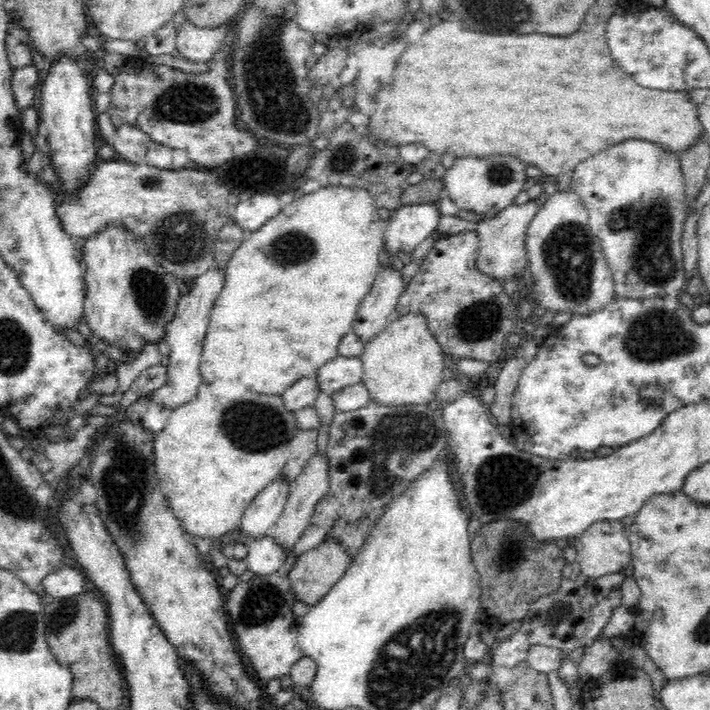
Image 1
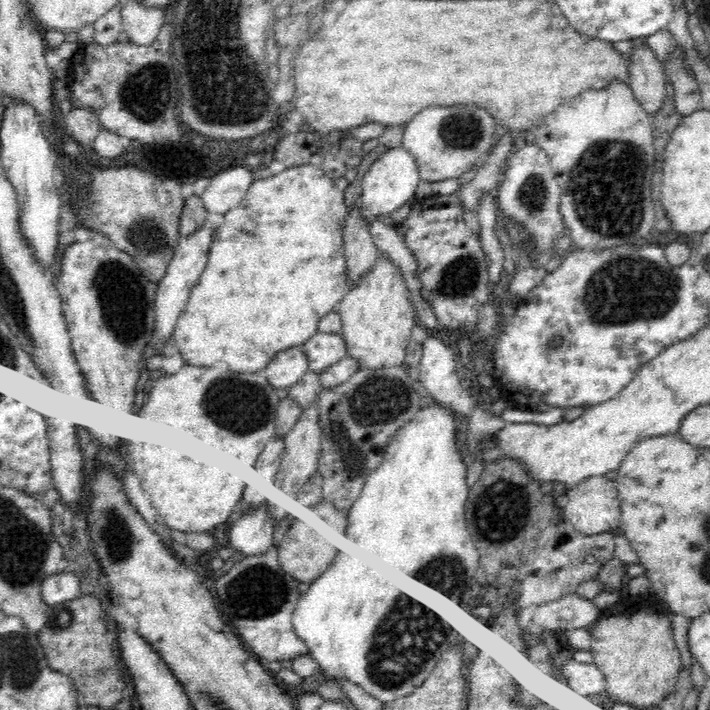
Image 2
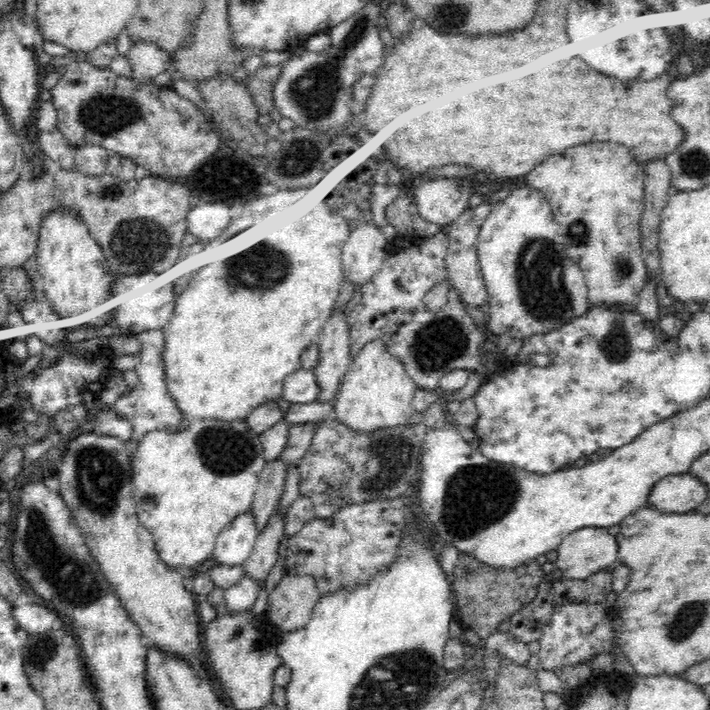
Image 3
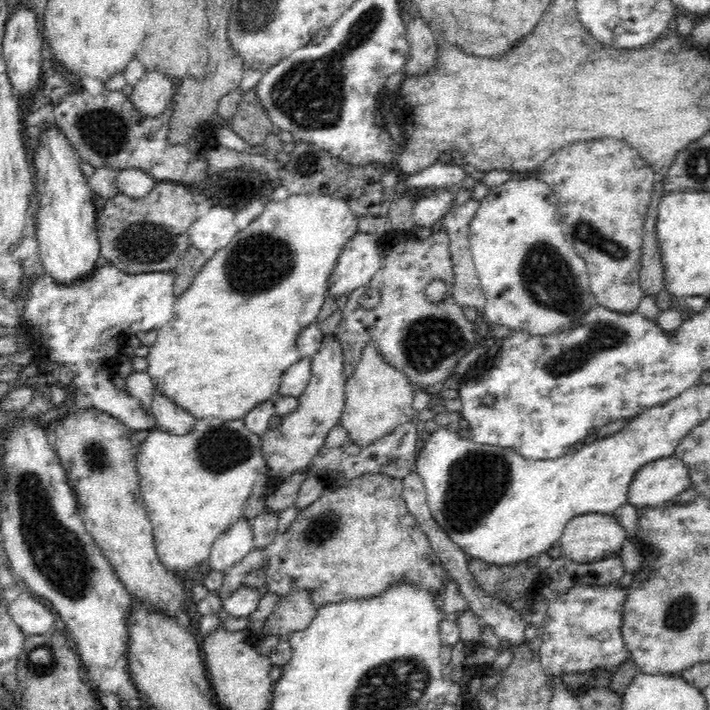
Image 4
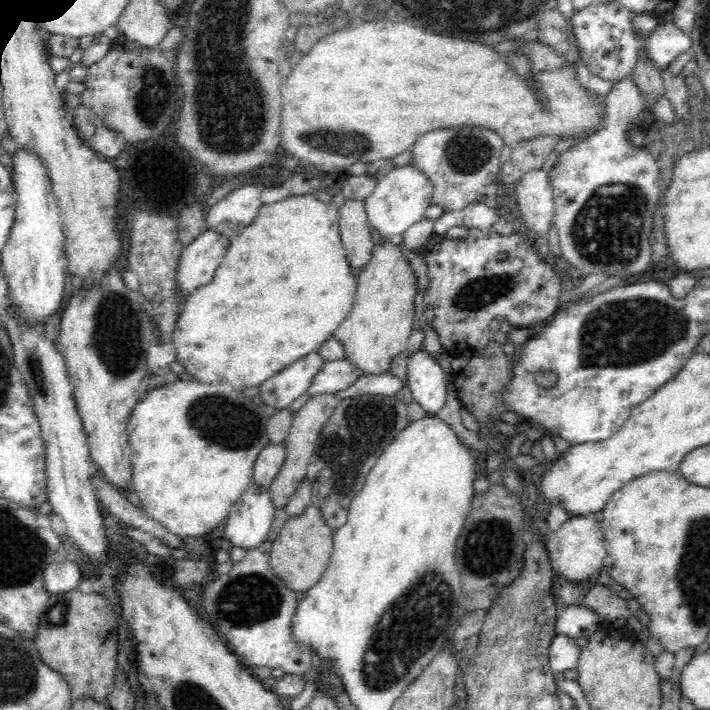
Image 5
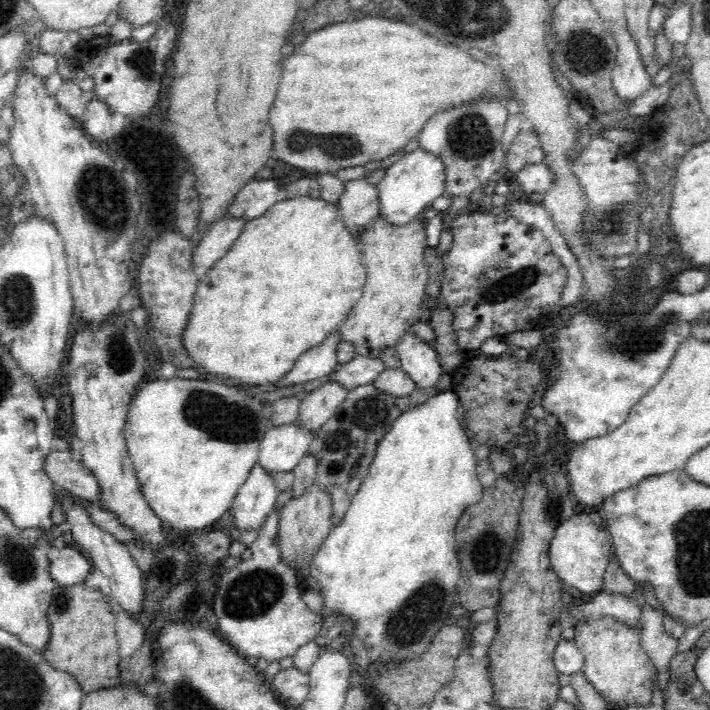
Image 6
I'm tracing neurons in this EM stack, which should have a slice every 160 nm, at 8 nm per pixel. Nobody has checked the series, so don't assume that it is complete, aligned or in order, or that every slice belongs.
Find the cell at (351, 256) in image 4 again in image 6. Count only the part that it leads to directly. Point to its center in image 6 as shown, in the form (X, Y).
(411, 186)

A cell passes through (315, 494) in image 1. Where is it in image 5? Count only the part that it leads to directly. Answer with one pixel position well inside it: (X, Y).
(307, 426)

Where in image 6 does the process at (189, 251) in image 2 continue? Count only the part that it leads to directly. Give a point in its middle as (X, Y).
(220, 239)

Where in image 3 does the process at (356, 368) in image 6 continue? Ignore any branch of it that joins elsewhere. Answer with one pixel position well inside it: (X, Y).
(303, 387)

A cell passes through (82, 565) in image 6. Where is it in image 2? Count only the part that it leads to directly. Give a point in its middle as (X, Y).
(61, 587)

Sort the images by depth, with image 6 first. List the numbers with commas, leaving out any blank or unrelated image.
6, 5, 2, 1, 3, 4

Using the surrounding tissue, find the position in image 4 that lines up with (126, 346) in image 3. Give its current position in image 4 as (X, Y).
(130, 340)

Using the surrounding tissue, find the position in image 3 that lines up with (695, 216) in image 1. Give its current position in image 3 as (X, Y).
(659, 212)

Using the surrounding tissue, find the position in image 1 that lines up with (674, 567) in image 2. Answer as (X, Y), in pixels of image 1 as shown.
(677, 620)

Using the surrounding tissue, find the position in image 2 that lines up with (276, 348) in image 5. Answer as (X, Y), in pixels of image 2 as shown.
(282, 321)

